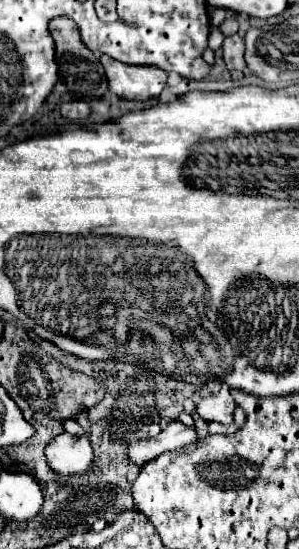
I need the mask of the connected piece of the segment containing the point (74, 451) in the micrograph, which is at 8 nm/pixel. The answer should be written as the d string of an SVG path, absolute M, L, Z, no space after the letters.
M69 433L57 435L47 447L45 457L49 467L61 475L75 475L83 473L93 461L93 447L87 437L73 437Z

